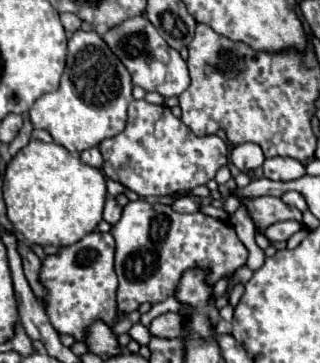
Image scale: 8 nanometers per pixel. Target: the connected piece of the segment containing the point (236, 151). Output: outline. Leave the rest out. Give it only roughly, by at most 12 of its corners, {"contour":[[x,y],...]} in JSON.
{"contour":[[254,143],[234,145],[230,161],[240,169],[256,169],[264,153]]}

